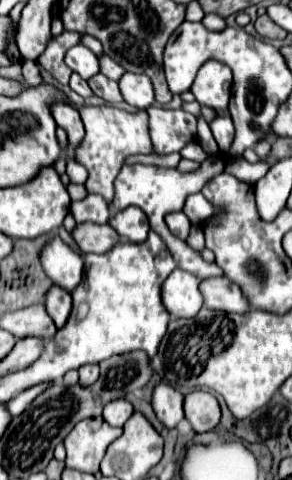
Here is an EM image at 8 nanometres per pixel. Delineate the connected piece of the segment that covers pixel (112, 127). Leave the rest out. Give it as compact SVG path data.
M98 105L98 107L82 107L80 117L84 121L86 135L76 147L74 159L88 169L88 193L98 193L112 203L114 197L114 179L124 165L128 155L136 153L152 153L152 141L148 135L148 113L146 111L124 111L112 105Z

